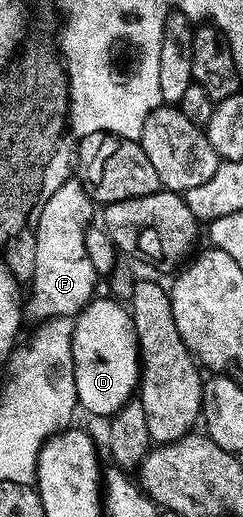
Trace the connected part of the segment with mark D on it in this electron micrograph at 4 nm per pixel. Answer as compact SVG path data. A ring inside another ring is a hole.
M102 295L96 296L74 318L73 331L73 367L75 368L75 382L79 405L89 412L96 413L104 419L110 418L115 412L123 408L126 401L132 400L141 376L139 364L139 341L135 338L135 328L131 322L131 315L126 304L118 305Z

